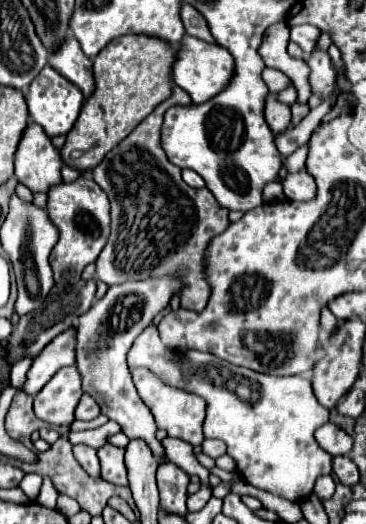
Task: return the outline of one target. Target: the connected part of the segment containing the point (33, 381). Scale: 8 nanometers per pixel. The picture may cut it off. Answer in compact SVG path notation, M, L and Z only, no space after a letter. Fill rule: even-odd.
M69 329L57 335L57 339L53 339L53 343L49 343L49 347L45 347L45 351L41 351L33 359L33 365L21 391L25 391L27 395L37 395L59 369L69 367L73 363L73 329Z

